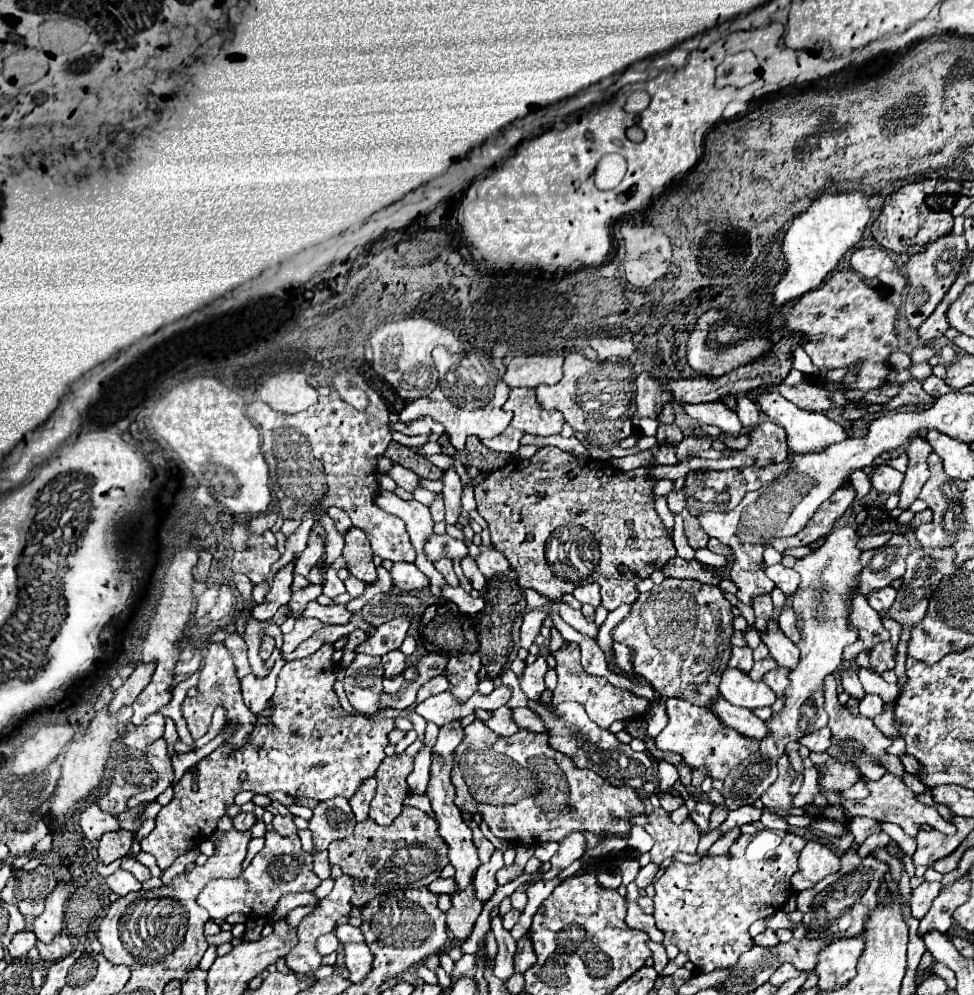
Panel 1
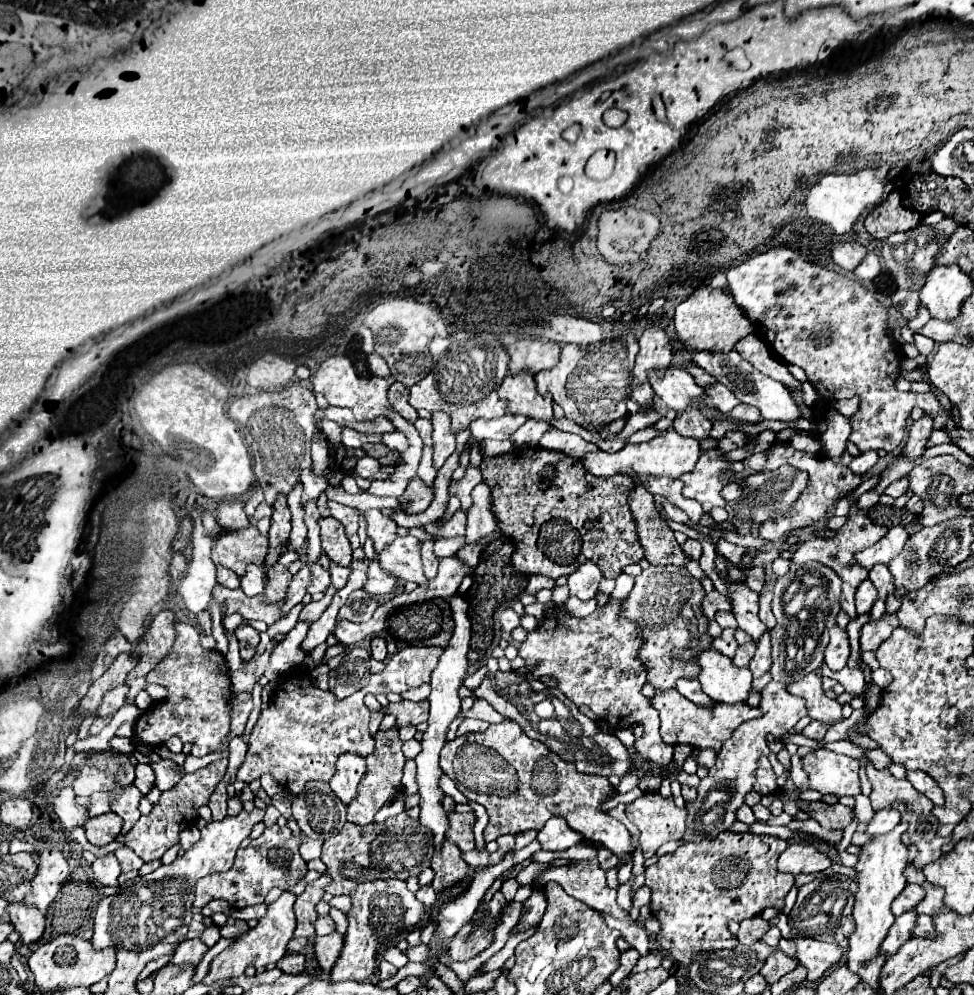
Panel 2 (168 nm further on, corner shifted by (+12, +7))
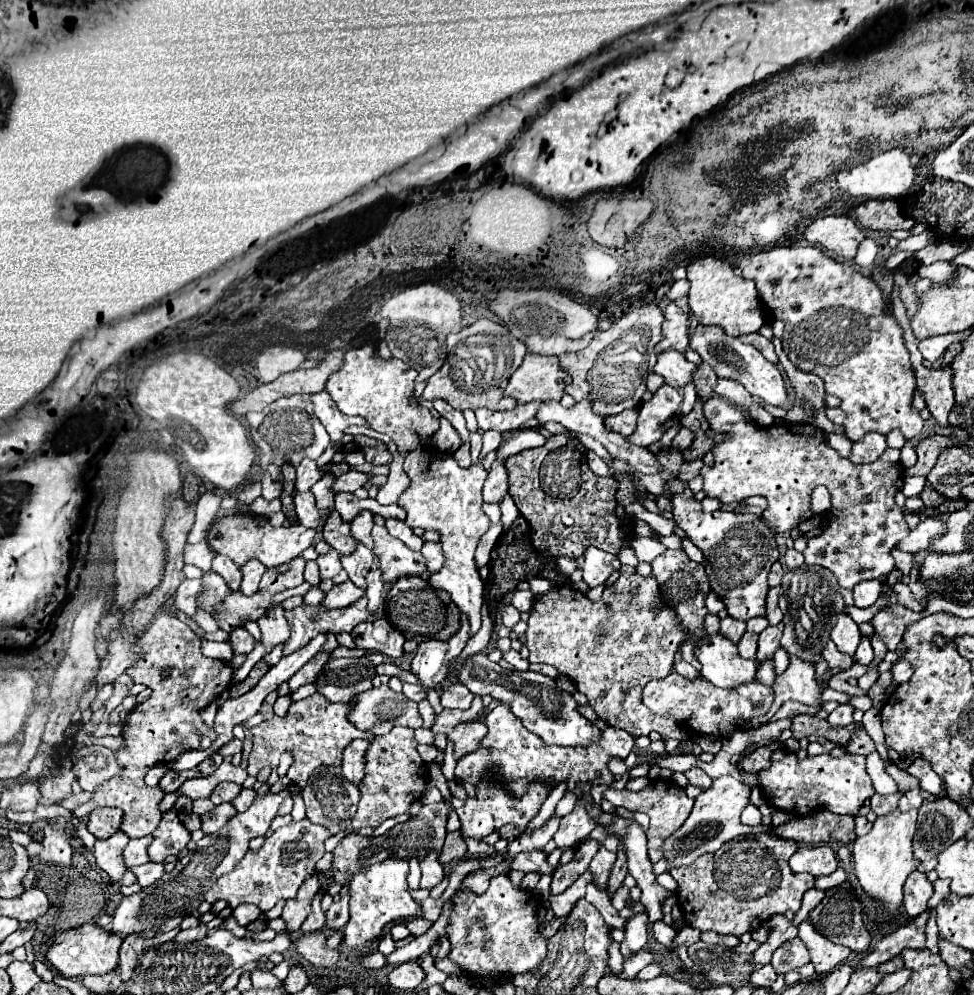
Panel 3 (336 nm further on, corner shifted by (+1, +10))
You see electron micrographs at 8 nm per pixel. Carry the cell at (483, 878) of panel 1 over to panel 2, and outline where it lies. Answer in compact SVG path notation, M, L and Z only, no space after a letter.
M468 801L468 804L471 806L472 810L476 814L476 822L474 823L474 836L475 836L475 843L476 843L476 848L478 850L484 850L484 840L482 840L483 836L483 831L488 824L488 815L486 812L486 809L478 804L477 802L474 801Z

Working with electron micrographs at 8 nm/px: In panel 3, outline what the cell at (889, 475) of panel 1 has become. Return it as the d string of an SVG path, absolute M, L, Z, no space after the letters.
M869 433L861 441L853 443L853 451L851 451L849 461L853 461L853 463L873 463L877 457L883 455L885 449L887 449L885 437L879 435L879 433Z

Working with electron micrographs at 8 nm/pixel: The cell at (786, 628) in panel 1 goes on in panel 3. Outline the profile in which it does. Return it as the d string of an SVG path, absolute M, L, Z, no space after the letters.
M771 587L767 593L767 621L769 621L769 625L777 625L783 619L781 609L777 607L777 599L779 599L779 587Z

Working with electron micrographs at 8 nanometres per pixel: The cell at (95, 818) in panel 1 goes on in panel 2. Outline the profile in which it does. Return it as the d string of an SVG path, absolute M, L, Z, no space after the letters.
M70 786L62 788L60 794L52 800L52 810L56 812L56 816L60 818L66 830L72 830L74 826L82 826L88 820L86 808L76 802L74 790Z

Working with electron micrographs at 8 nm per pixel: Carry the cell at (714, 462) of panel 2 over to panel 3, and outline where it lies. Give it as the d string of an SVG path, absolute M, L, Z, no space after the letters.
M719 397L709 399L707 405L703 405L703 413L715 433L731 433L729 439L713 447L713 465L705 465L699 471L707 497L721 503L735 503L749 495L775 497L761 518L771 531L781 533L797 527L811 515L811 493L817 485L825 485L831 495L831 509L825 513L829 525L819 537L809 539L803 553L805 563L831 569L839 585L849 591L865 579L883 579L893 571L891 549L909 533L903 509L893 501L895 493L903 489L903 465L897 449L885 449L885 453L869 465L855 465L831 449L825 433L815 425L757 427L741 409Z

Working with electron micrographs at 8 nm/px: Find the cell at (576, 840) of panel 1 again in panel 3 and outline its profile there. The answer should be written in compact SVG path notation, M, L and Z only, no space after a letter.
M577 805L569 815L561 817L561 825L559 831L553 835L553 841L557 843L557 847L575 847L585 841L593 829L593 819L587 817L583 805Z

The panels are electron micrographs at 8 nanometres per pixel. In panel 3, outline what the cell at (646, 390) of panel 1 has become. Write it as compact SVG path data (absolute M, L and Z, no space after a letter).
M675 301L669 303L669 307L665 309L665 321L661 325L661 333L663 339L655 345L657 355L667 351L667 349L675 349L685 353L687 345L689 345L689 327L687 327L687 319L689 319L689 311L685 305L677 305Z

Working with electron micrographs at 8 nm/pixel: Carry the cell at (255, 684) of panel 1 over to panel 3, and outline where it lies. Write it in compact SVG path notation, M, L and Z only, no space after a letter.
M345 581L341 585L335 585L325 595L325 599L321 601L321 607L325 607L325 609L339 609L339 607L345 607L345 605L355 603L363 595L365 595L365 591L361 591L359 587L355 587L351 581Z

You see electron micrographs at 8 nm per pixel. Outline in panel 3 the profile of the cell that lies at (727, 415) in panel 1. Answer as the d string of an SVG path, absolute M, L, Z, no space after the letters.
M667 351L667 353L661 353L653 371L657 375L661 375L665 379L667 385L671 387L679 387L683 389L685 385L689 385L693 381L693 375L695 375L695 365L689 363L683 353L677 353L677 351Z

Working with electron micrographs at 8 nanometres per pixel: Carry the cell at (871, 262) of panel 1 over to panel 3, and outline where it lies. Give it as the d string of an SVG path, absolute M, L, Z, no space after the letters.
M833 215L815 219L805 229L805 239L827 249L835 257L851 261L857 255L857 247L865 239L865 235L851 217Z

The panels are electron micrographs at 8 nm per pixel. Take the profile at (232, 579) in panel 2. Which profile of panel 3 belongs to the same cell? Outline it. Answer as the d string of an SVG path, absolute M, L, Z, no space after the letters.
M217 555L217 557L213 559L213 571L219 573L219 575L227 581L227 585L229 585L233 591L237 591L237 589L241 587L241 579L243 579L241 569L239 569L229 557Z

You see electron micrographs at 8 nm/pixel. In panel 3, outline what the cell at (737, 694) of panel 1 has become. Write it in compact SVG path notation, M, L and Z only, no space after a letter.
M721 635L703 637L697 659L703 665L701 677L721 689L737 689L739 685L751 683L759 669L755 659L741 659L737 647Z

